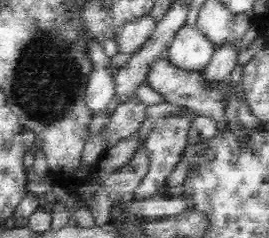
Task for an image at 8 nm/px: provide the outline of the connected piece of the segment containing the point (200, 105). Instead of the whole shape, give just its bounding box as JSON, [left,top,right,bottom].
[142,55,227,135]

